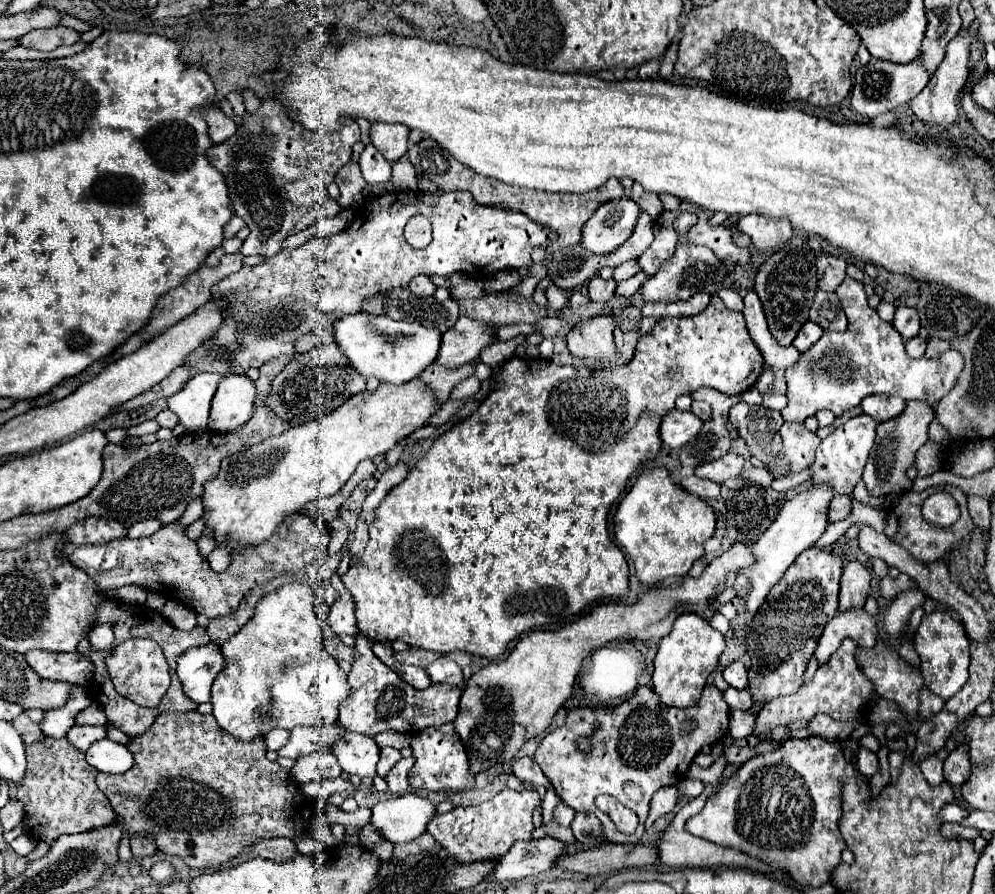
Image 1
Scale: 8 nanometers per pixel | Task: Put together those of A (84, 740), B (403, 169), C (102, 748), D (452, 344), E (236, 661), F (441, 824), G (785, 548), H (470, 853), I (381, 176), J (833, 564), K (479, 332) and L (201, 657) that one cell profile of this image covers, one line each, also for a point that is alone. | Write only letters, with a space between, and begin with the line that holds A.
A
B
C
D K
E
F H
G
I
J
L

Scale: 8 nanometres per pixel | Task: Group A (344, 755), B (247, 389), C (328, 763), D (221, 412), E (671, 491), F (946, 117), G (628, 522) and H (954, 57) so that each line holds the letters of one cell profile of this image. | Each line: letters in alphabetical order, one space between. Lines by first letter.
A
B D
C
E G
F H

